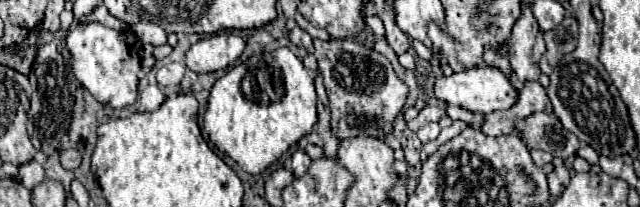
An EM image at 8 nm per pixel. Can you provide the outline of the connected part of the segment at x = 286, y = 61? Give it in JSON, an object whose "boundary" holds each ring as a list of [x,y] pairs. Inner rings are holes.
{"boundary":[[[280,47],[272,51],[270,57],[250,57],[214,83],[204,113],[204,131],[208,139],[246,173],[258,175],[302,137],[310,135],[316,121],[314,73],[308,71],[288,47]]]}

